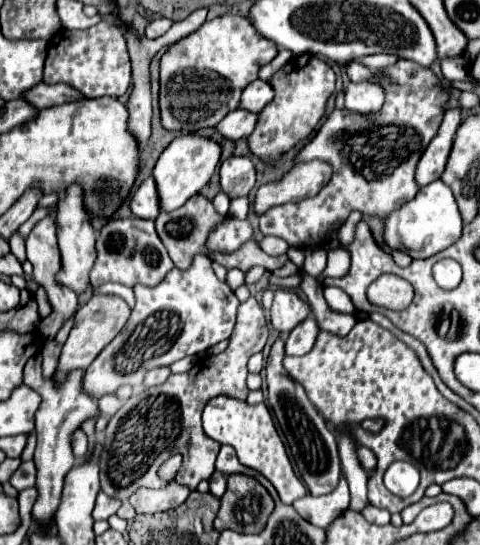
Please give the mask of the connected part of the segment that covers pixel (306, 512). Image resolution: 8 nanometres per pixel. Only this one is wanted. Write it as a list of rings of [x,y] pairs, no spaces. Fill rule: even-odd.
[[[342,475],[337,487],[321,497],[303,497],[293,501],[295,511],[309,523],[317,527],[327,527],[337,515],[341,515],[350,504],[350,491]]]

